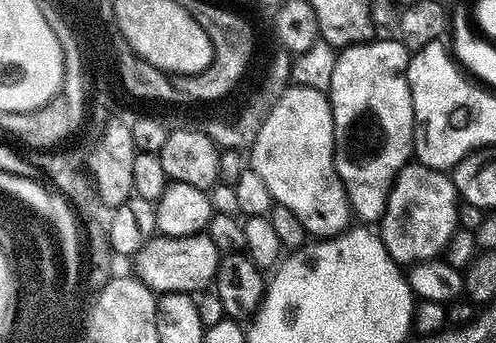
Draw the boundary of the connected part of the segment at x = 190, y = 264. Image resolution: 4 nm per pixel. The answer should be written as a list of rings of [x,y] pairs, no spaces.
[[[206,233],[185,237],[156,234],[148,239],[146,245],[133,257],[133,263],[135,263],[133,275],[156,293],[164,295],[202,293],[214,284],[220,258],[221,252],[217,249],[215,242],[211,240],[210,235]]]

